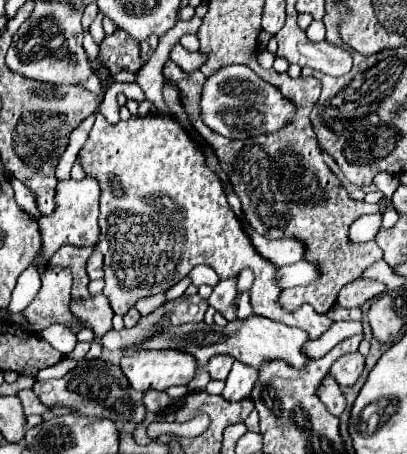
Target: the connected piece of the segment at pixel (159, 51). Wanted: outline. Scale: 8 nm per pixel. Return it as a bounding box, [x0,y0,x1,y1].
[135,17,201,101]

